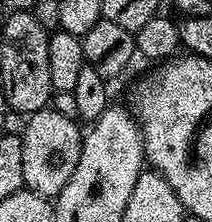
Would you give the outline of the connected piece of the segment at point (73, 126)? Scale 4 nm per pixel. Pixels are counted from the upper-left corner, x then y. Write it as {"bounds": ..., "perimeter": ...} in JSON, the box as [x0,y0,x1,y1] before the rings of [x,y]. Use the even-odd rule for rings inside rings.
{"bounds":[20,109,82,197],"perimeter":[[[52,109],[34,111],[24,120],[25,131],[20,132],[23,145],[23,181],[28,190],[46,197],[55,197],[71,181],[75,165],[79,165],[82,128],[77,119],[63,117],[63,113]]]}

